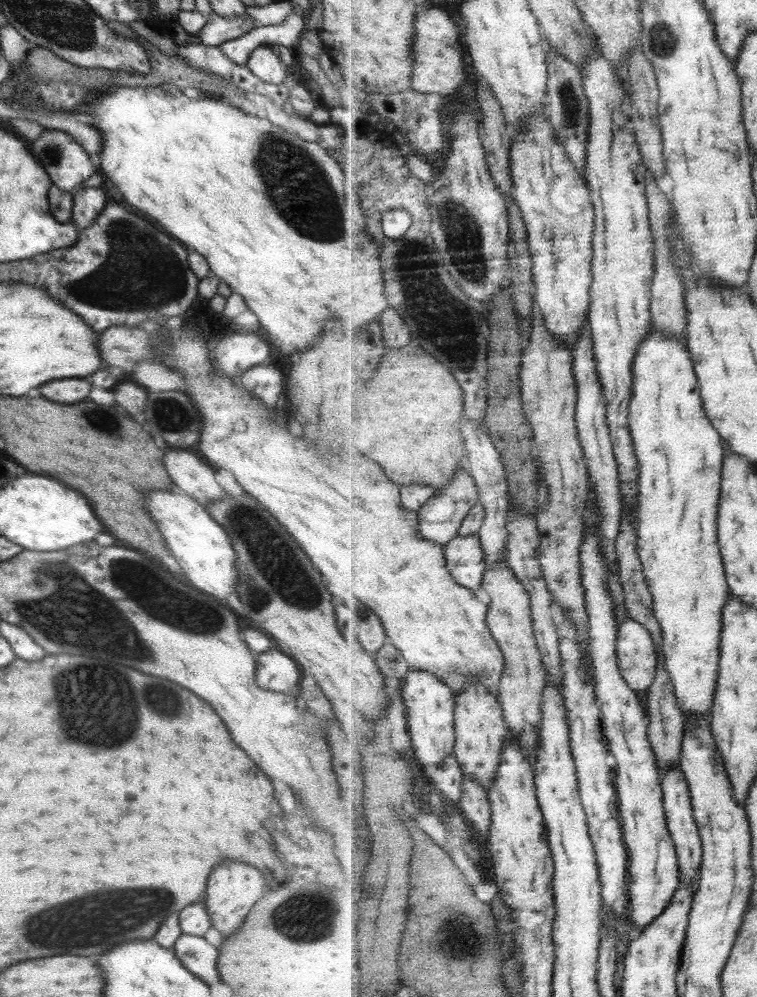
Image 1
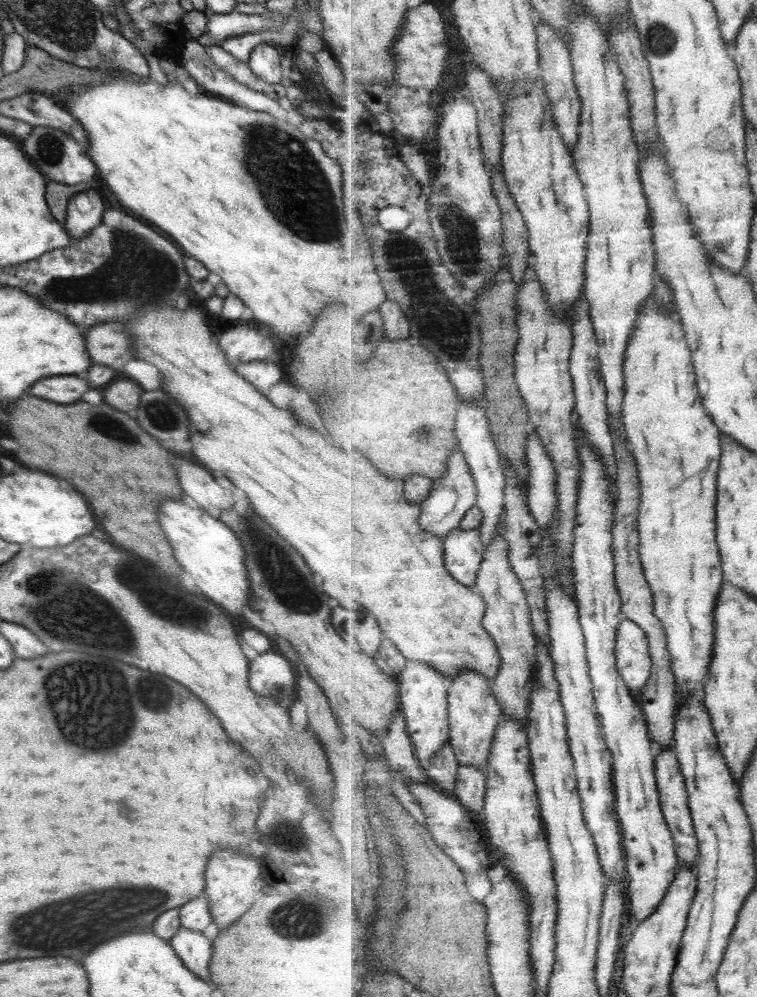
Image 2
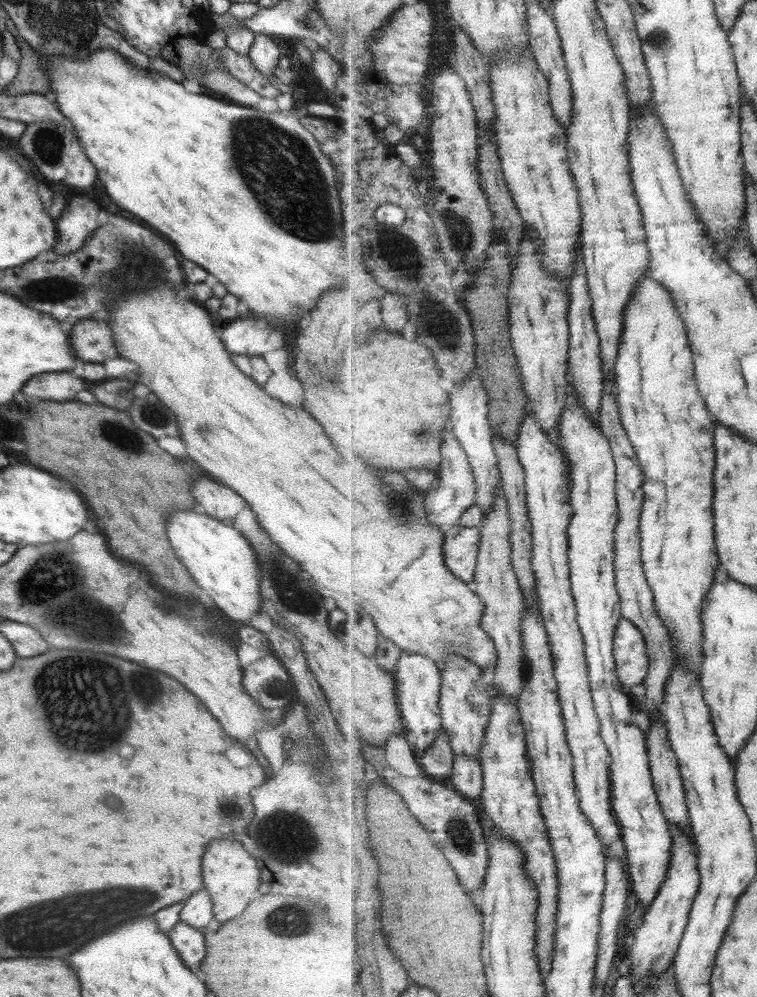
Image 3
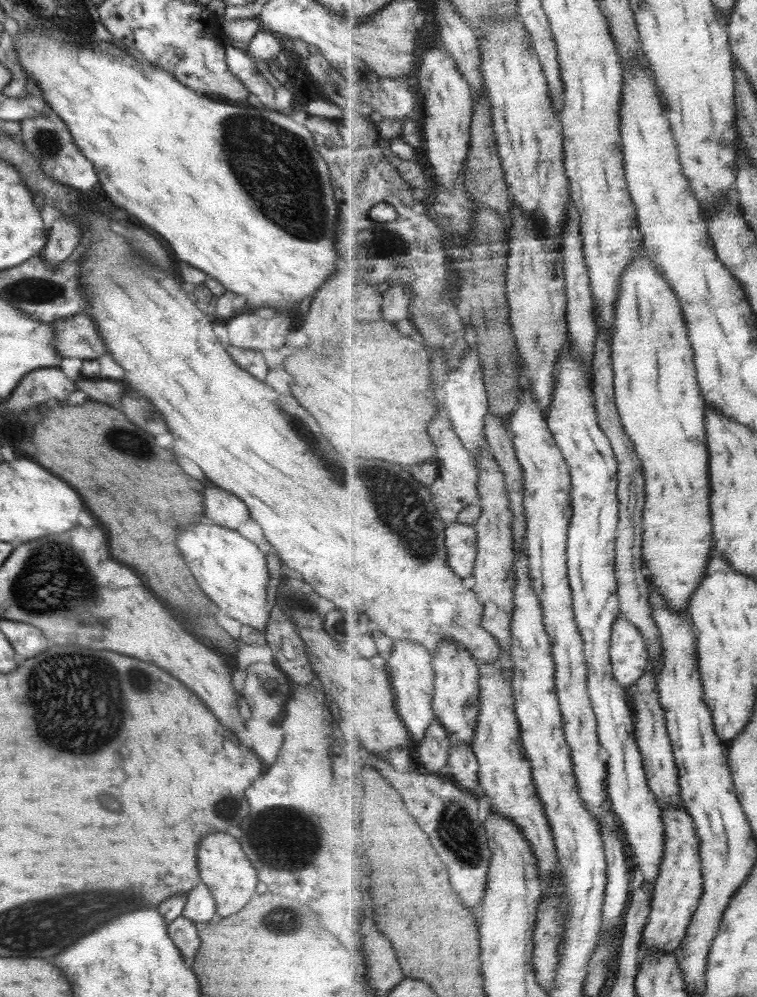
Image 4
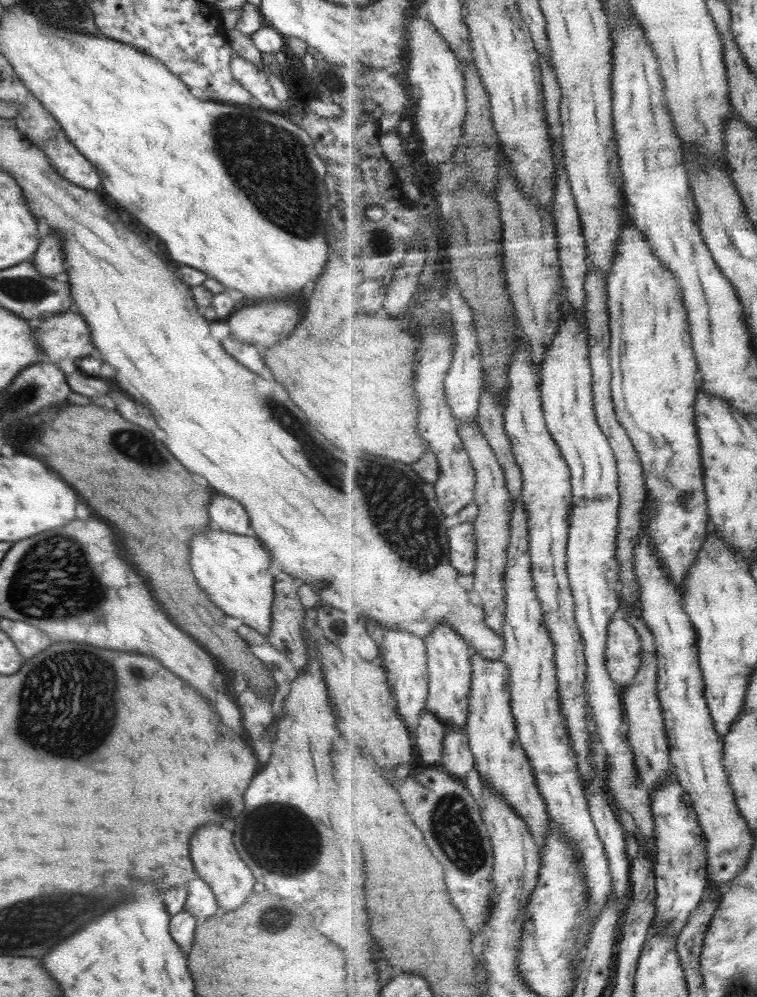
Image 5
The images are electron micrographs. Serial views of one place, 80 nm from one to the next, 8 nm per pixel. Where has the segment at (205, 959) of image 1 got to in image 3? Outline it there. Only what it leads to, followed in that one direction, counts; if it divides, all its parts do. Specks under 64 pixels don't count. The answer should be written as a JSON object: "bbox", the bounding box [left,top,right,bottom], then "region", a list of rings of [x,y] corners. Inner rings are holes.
{"bbox":[166,921,205,980],"region":[[[177,921],[166,935],[173,945],[173,948],[175,948],[179,958],[183,960],[183,964],[185,964],[199,980],[205,980],[205,976],[201,976],[201,972],[197,970],[197,964],[199,964],[201,956],[205,954],[203,936],[197,932],[197,929],[194,929],[184,922]]]}

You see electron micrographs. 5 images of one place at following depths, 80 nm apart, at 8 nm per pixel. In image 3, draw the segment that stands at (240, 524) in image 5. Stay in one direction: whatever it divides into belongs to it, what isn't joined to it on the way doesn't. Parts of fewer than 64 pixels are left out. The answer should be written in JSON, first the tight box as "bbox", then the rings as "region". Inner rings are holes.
{"bbox":[189,478,243,522],"region":[[[199,478],[189,487],[194,502],[197,502],[209,518],[229,522],[236,518],[243,508],[243,500],[233,490],[220,483]]]}

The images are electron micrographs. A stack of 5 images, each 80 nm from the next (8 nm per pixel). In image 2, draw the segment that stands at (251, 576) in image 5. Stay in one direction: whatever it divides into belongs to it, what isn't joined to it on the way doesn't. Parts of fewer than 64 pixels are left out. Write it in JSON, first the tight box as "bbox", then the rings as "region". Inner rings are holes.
{"bbox":[158,502,249,618],"region":[[[159,502],[158,523],[172,548],[175,560],[184,572],[199,586],[199,590],[213,602],[213,604],[223,609],[231,618],[241,615],[241,608],[248,604],[249,581],[248,572],[244,566],[244,550],[240,540],[236,538],[234,532],[229,530],[226,524],[221,524],[220,520],[208,515],[203,509],[191,508],[183,502]]]}

